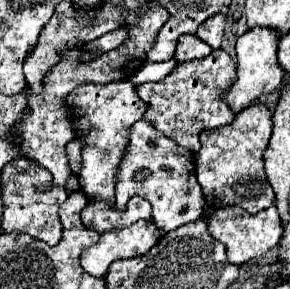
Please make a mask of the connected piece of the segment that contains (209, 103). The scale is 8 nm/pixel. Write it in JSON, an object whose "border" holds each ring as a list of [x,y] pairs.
{"border":[[[216,49],[204,59],[178,63],[178,67],[160,83],[146,83],[138,85],[136,91],[142,101],[146,101],[148,111],[144,119],[152,121],[158,131],[174,139],[178,145],[198,151],[200,149],[200,133],[210,131],[216,127],[224,127],[232,123],[236,113],[228,107],[228,103],[222,101],[224,91],[236,81],[236,65],[232,63],[232,57]]]}

